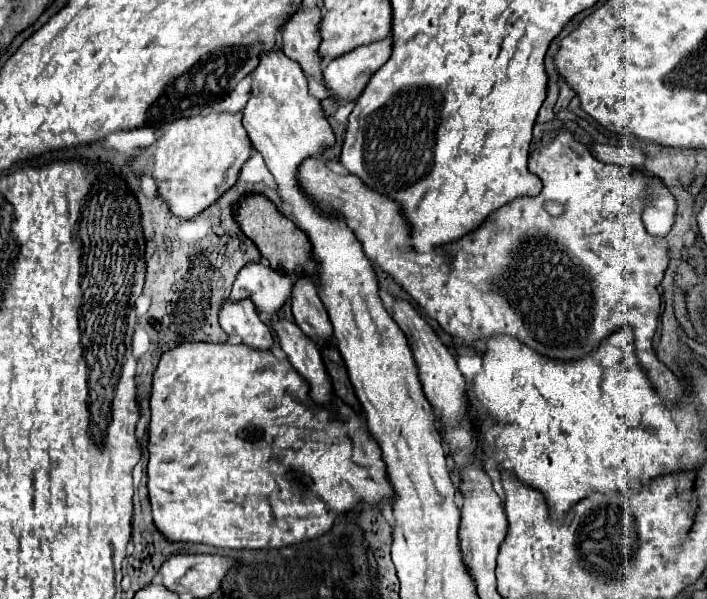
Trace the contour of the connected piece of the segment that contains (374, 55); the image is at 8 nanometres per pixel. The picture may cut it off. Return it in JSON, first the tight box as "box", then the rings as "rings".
{"box":[324,37,392,99],"rings":[[[386,37],[382,41],[374,41],[370,45],[362,45],[360,49],[348,51],[336,59],[332,59],[324,69],[324,81],[330,91],[334,91],[334,99],[358,99],[364,87],[368,85],[370,77],[390,59],[392,53],[392,37]]]}

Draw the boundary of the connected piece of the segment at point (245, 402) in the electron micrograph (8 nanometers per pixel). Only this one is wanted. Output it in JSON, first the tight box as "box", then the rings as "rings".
{"box":[148,343,394,549],"rings":[[[182,343],[166,351],[154,373],[154,387],[150,397],[152,421],[148,439],[148,491],[152,503],[152,515],[156,529],[170,541],[190,541],[204,543],[224,549],[280,549],[286,545],[312,541],[332,529],[338,515],[352,511],[360,501],[372,507],[382,507],[382,503],[392,503],[394,487],[386,473],[386,463],[378,441],[370,435],[364,425],[364,415],[346,405],[340,397],[332,395],[330,409],[318,405],[310,395],[310,385],[300,377],[300,373],[290,365],[288,359],[276,359],[272,351],[252,349],[248,345],[230,343]]]}

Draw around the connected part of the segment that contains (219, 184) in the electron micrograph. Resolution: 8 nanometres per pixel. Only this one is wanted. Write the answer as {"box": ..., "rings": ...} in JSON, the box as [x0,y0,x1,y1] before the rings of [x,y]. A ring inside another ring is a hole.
{"box":[132,111,252,219],"rings":[[[212,111],[208,115],[196,115],[190,119],[166,123],[162,127],[162,137],[154,145],[142,149],[134,157],[132,165],[134,169],[142,169],[144,173],[150,173],[154,177],[158,193],[166,197],[172,213],[190,219],[212,205],[212,201],[216,201],[236,183],[240,169],[250,159],[250,155],[252,143],[246,135],[246,129],[242,127],[242,111]],[[150,157],[154,157],[156,161],[154,171],[150,171],[146,165]]]}

